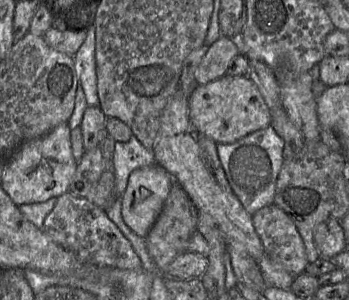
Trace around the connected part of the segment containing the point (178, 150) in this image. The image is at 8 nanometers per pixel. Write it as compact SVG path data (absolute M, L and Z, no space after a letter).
M181 90L176 91L162 112L153 152L155 163L180 184L198 212L204 212L215 220L226 239L226 251L228 241L238 242L258 264L266 253L254 229L253 216L244 209L228 182L218 156L217 143L191 123L188 97Z

